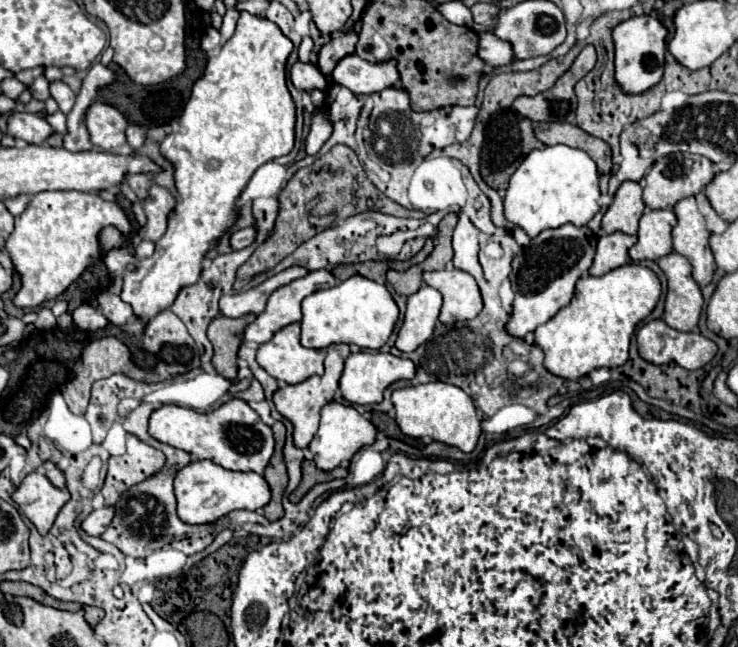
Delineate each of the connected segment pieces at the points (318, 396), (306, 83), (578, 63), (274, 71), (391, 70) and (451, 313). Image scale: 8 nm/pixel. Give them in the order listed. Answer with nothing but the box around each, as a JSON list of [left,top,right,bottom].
[[272,344,350,448],[290,62,326,90],[514,46,596,124],[120,12,296,318],[334,54,400,94],[424,270,482,322]]

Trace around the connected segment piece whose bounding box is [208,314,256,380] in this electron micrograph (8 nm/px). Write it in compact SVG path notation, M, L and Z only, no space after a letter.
M246 314L240 318L218 316L208 326L208 340L214 346L212 366L226 380L236 378L236 372L238 372L236 354L238 354L238 348L242 344L242 332L254 318L256 318L254 314Z

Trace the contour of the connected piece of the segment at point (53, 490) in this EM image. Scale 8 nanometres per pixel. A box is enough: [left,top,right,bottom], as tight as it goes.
[12,472,68,536]

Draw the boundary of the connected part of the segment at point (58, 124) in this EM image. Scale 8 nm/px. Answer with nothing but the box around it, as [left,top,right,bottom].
[38,110,68,134]

